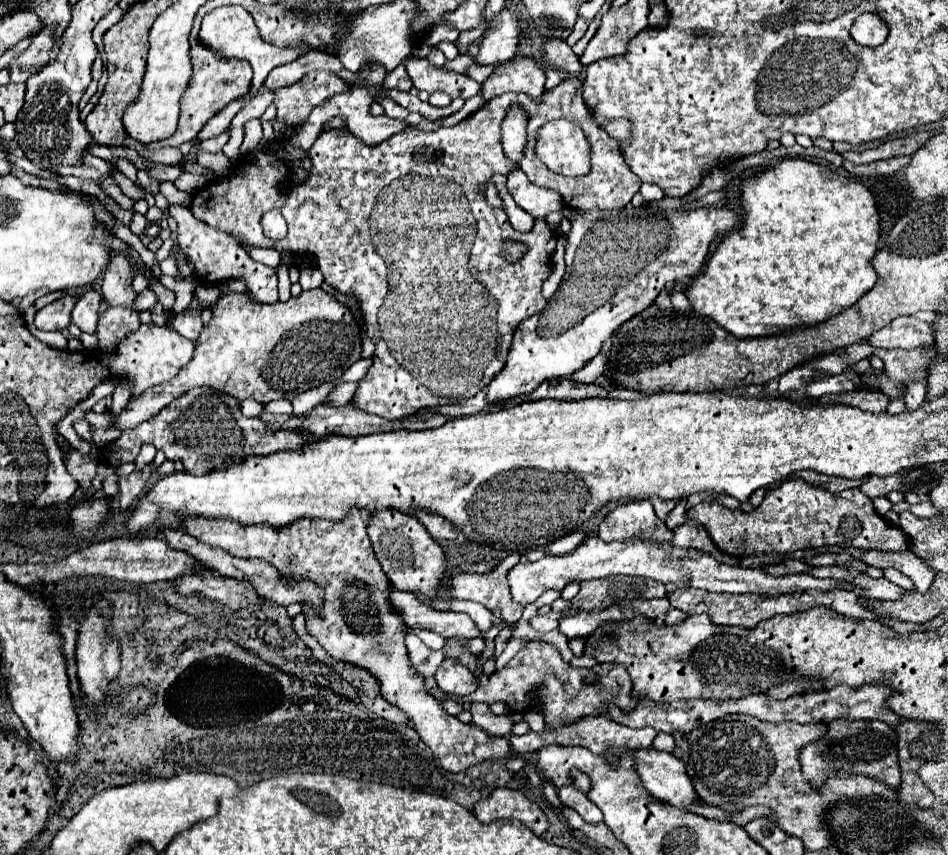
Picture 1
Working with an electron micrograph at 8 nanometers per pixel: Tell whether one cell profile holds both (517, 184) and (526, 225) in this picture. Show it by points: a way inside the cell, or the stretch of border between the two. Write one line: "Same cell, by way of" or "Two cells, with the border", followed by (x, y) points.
Two cells, with the border (506, 175), (505, 184), (516, 205), (521, 207), (526, 213), (529, 213), (535, 220)

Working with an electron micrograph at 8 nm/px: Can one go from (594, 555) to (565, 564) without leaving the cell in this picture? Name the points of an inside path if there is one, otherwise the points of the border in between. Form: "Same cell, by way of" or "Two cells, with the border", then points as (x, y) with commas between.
Same cell, by way of (580, 558)

